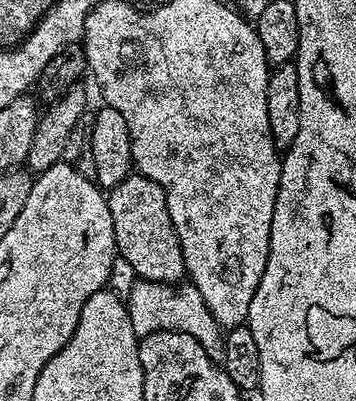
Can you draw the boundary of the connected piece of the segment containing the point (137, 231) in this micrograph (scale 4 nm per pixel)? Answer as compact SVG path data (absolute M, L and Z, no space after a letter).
M130 174L107 193L110 218L114 218L114 238L118 256L130 262L137 277L150 282L175 284L185 279L182 246L170 222L166 194L158 182Z

